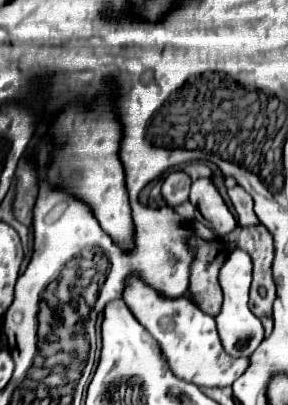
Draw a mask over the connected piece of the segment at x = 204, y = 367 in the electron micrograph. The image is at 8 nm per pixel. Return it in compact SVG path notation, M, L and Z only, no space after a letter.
M131 278L127 282L125 304L133 312L133 316L147 328L147 332L159 342L173 374L185 382L191 382L195 386L233 386L233 382L249 368L249 358L231 358L223 346L218 335L216 321L213 316L203 314L191 300L179 298L163 298L155 290L149 290L149 286L143 286L139 278Z

